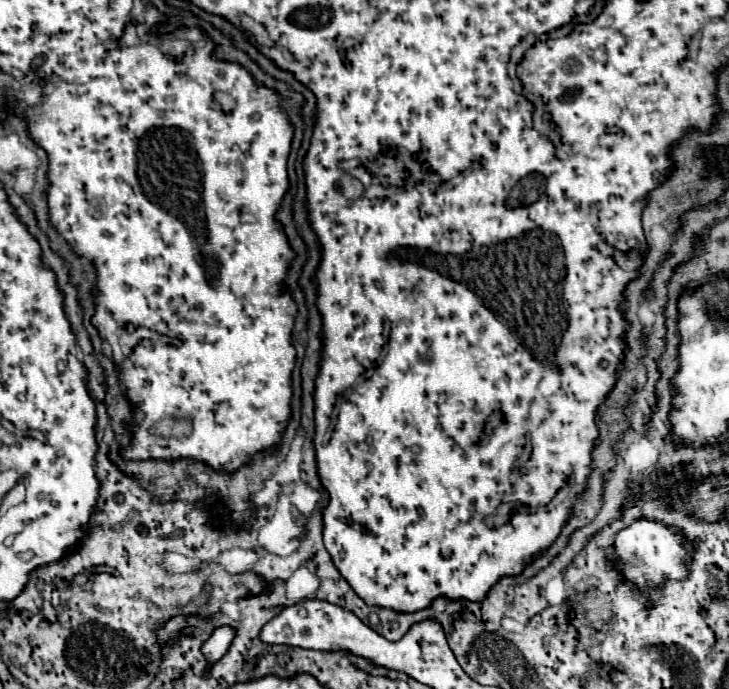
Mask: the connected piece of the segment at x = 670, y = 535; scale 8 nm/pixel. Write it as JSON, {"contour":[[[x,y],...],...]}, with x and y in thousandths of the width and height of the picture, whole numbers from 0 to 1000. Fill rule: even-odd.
{"contour":[[[872,756],[861,768],[845,776],[845,803],[850,808],[850,826],[859,832],[861,840],[875,846],[878,852],[889,855],[908,840],[936,840],[941,837],[938,811],[944,808],[944,797],[938,794],[938,779],[927,768],[916,768],[905,759],[894,756]]]}

